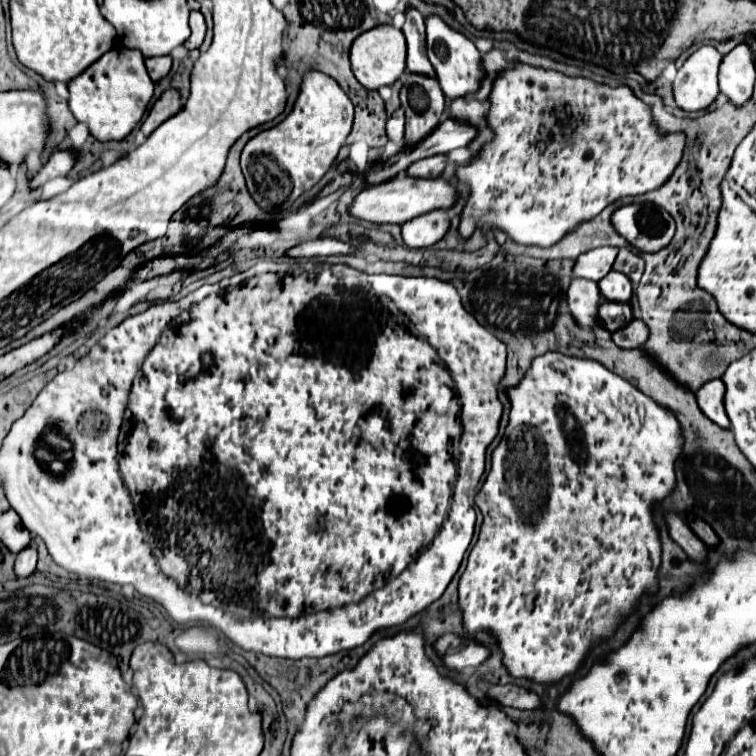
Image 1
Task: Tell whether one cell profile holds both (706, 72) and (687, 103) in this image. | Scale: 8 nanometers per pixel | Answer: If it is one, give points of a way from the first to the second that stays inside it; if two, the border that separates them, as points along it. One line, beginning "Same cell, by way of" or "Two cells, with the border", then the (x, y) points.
Same cell, by way of (694, 88)

